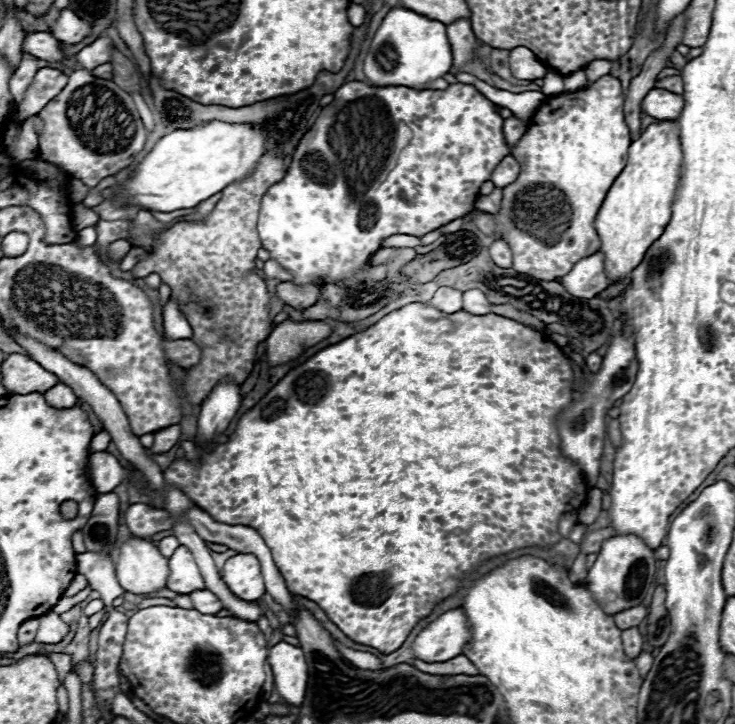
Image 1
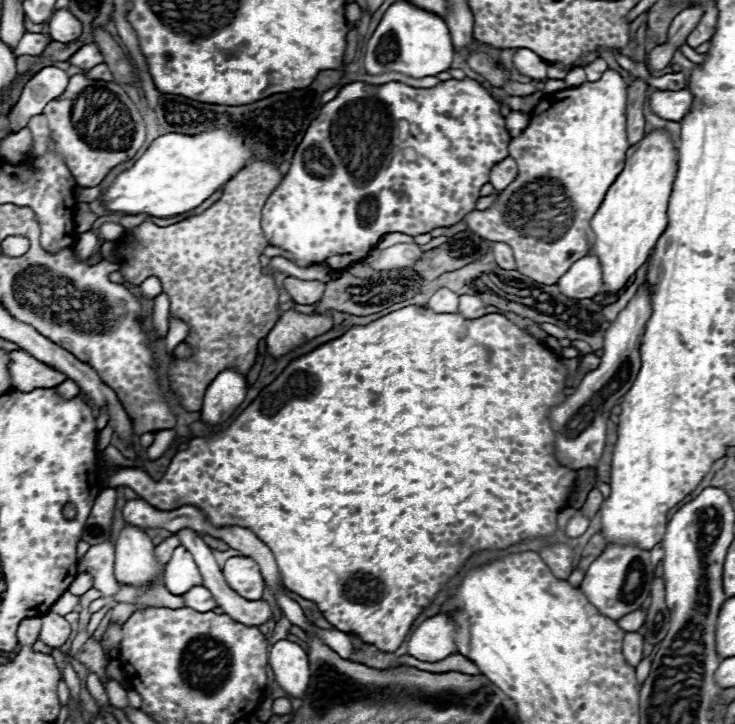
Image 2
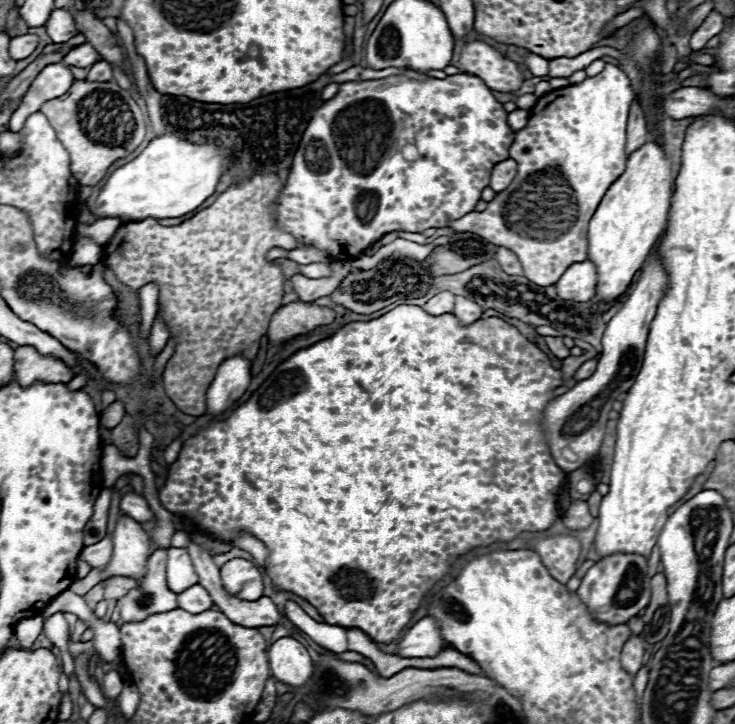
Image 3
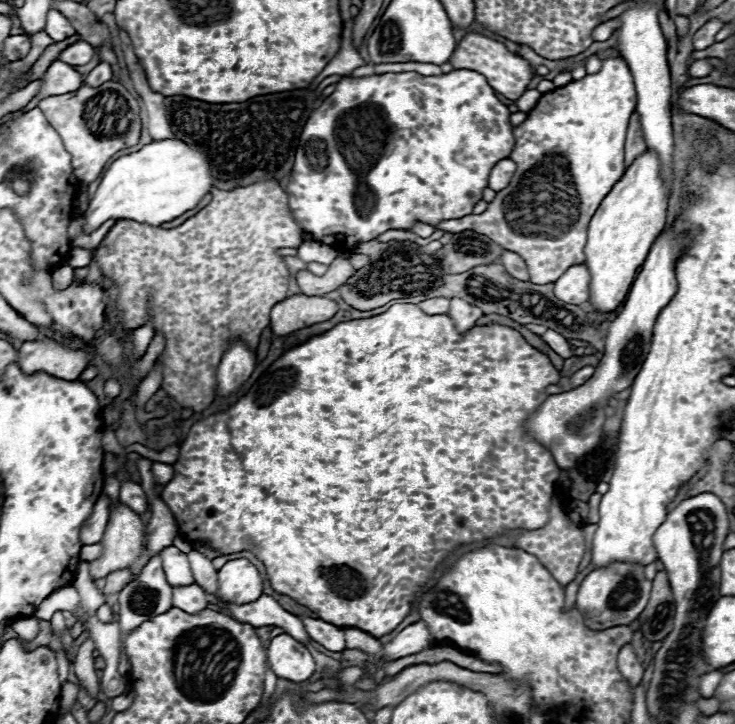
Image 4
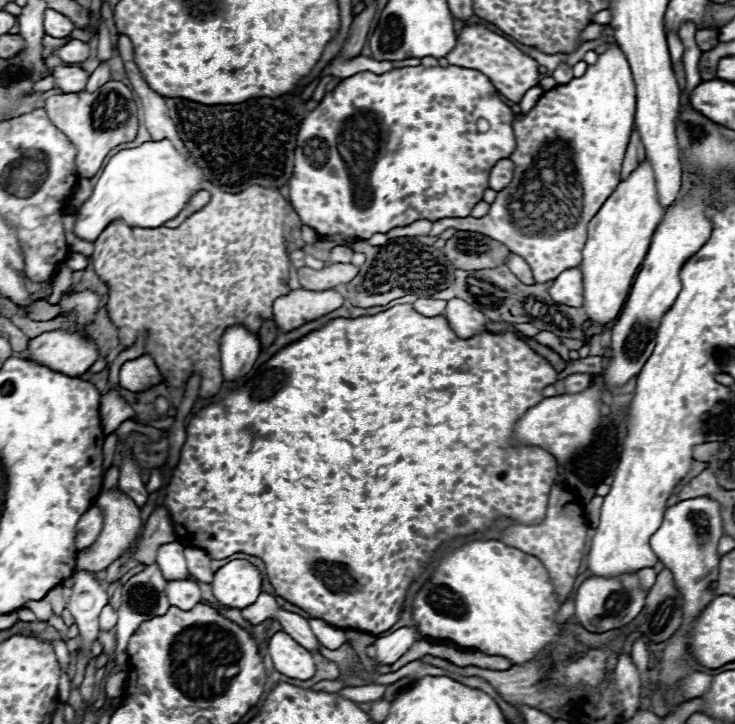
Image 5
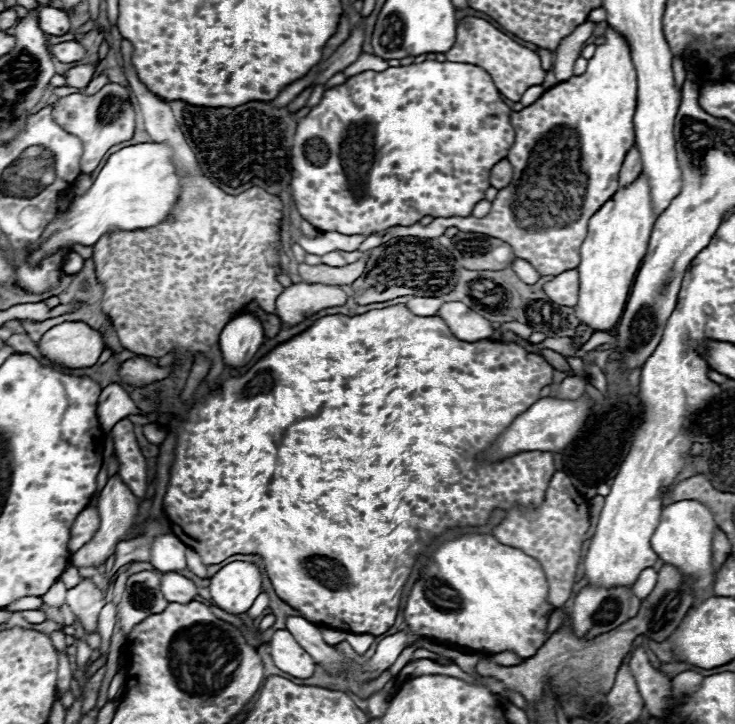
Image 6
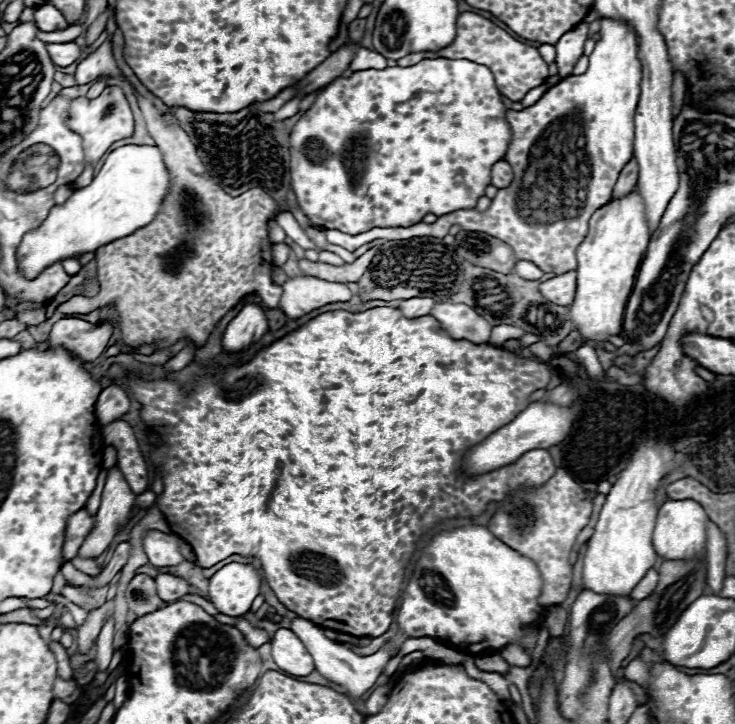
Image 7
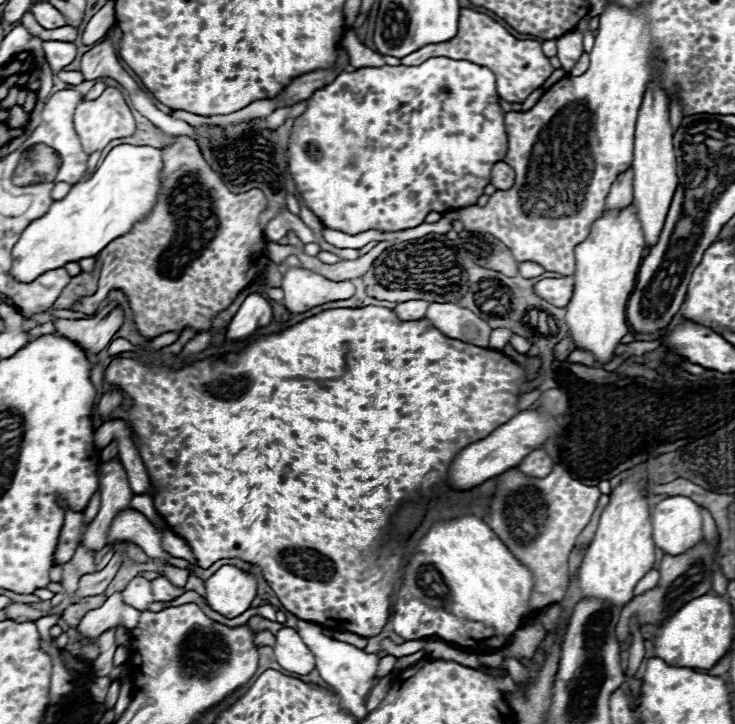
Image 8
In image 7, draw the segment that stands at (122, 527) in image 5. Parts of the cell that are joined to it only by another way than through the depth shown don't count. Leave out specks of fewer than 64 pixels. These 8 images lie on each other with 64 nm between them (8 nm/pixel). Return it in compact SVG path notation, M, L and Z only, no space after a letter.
M110 468L102 492L102 504L96 514L96 524L88 534L88 538L84 540L84 544L80 546L78 556L80 558L102 556L110 548L114 536L130 520L134 502L136 502L136 494L130 490L122 472L118 468Z

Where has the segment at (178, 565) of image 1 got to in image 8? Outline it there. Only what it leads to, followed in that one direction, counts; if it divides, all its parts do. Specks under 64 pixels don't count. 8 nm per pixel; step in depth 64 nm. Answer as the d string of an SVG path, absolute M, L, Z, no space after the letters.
M128 508L114 518L108 532L108 542L112 544L116 540L136 542L156 562L166 562L170 558L170 554L162 548L162 532L154 528L138 510Z

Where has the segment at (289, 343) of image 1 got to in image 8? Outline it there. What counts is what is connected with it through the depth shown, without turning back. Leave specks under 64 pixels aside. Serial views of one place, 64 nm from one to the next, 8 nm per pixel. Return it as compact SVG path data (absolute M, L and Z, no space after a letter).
M288 268L282 280L282 290L282 304L292 314L302 314L314 306L354 296L354 286L350 282L332 282L306 268Z

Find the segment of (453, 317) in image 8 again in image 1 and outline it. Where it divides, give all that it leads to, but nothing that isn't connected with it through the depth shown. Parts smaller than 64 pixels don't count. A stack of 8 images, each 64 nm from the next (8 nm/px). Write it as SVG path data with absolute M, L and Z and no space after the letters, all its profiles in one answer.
M468 290L468 292L464 292L464 308L462 310L476 314L476 316L484 316L484 314L492 312L492 304L486 300L486 296L480 290Z

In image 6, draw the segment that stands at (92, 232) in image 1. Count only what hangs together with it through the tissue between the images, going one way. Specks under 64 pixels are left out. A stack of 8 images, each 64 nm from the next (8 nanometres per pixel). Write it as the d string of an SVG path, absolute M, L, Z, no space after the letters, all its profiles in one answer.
M68 252L66 254L66 260L64 260L64 272L66 274L76 274L76 272L80 272L82 270L82 266L84 266L84 260L76 254L76 252Z

